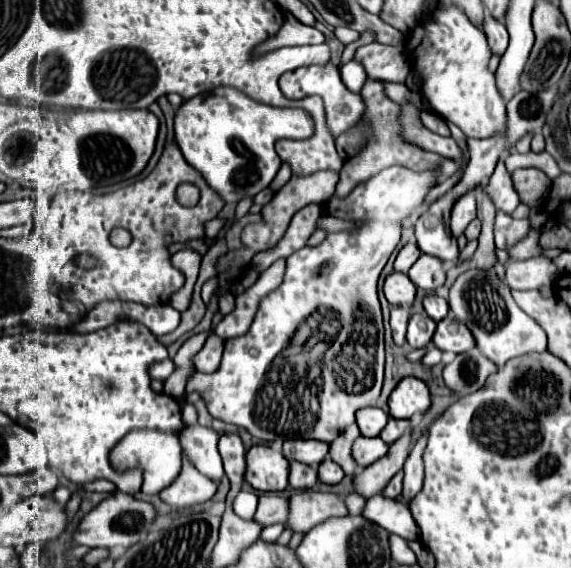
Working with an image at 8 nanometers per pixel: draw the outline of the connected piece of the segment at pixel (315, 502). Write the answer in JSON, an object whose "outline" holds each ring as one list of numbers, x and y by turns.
{"outline":[[297,492,289,502,287,528,295,532,309,532,313,526,325,522,333,516,347,516,345,498,333,492]]}

